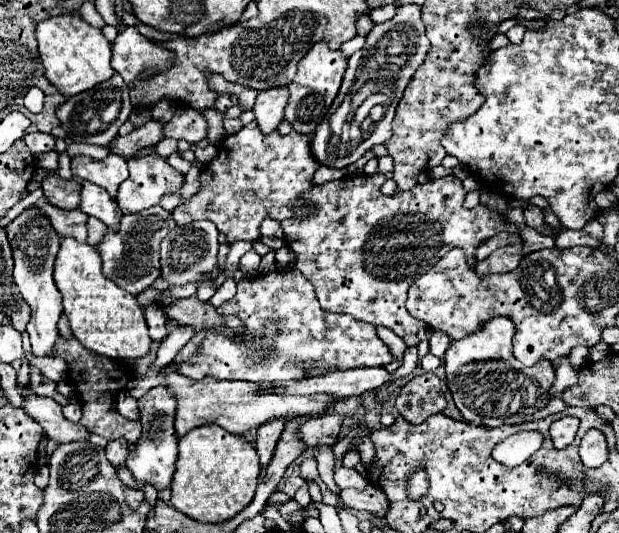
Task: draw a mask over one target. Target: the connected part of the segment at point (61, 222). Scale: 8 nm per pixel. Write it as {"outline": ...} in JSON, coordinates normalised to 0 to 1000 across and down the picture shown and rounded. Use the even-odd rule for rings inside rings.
{"outline":[[[60,383],[76,409],[82,409],[82,420],[89,424],[95,443],[118,443],[128,454],[141,450],[141,402],[131,394],[95,394],[82,383]]]}

